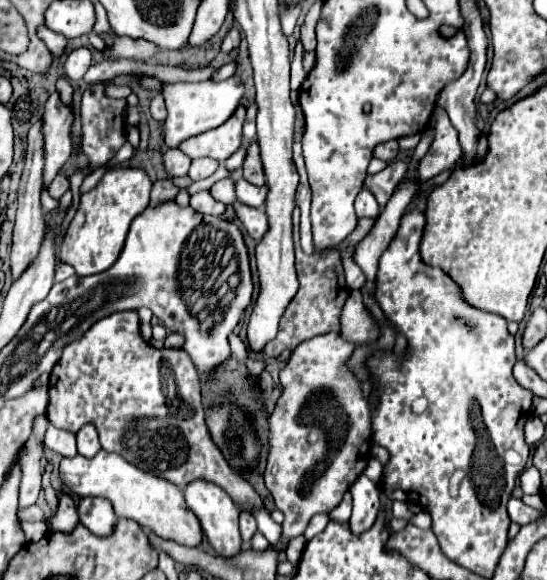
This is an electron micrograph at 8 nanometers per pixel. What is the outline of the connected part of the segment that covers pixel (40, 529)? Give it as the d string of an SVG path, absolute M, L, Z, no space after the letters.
M23 521L21 522L21 527L23 527L25 537L27 537L27 541L29 541L29 543L39 541L39 539L41 539L41 537L47 533L45 523L27 523L27 521Z

